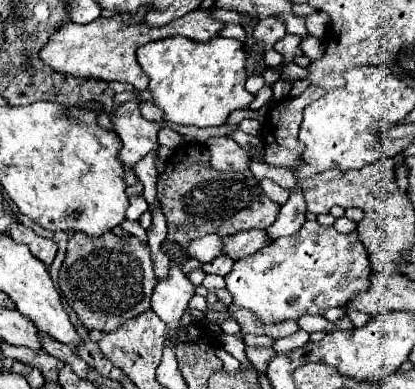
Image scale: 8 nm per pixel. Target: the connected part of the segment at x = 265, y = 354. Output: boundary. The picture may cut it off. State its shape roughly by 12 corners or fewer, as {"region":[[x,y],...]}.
{"region":[[248,347],[246,355],[258,373],[266,373],[272,347]]}

